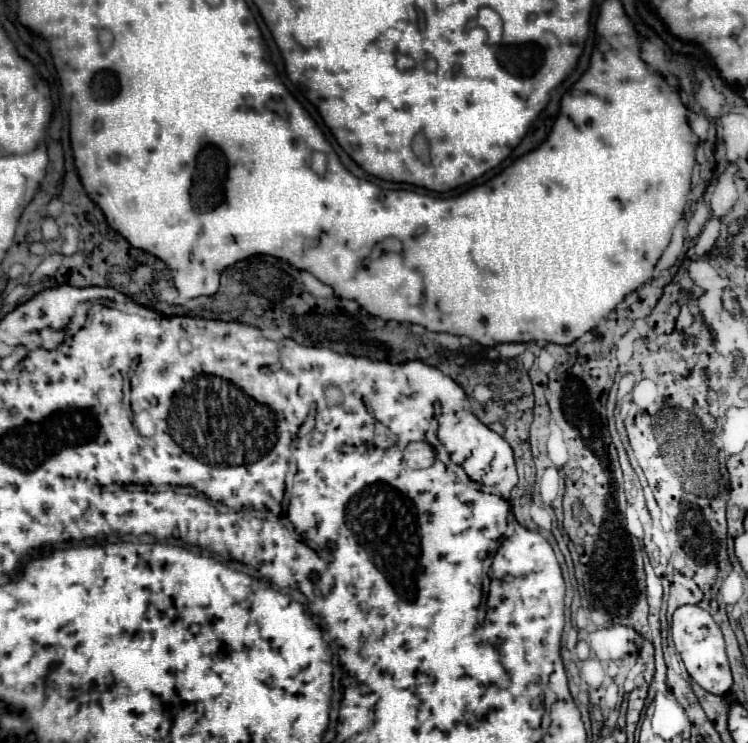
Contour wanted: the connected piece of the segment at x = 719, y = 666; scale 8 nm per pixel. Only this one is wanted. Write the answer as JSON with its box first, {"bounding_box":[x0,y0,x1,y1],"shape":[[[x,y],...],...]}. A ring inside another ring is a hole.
{"bounding_box":[670,605,732,697],"shape":[[[682,605],[672,615],[670,631],[672,631],[672,641],[684,661],[688,675],[708,693],[718,697],[728,695],[732,689],[732,673],[724,651],[724,637],[714,617],[698,605]]]}

